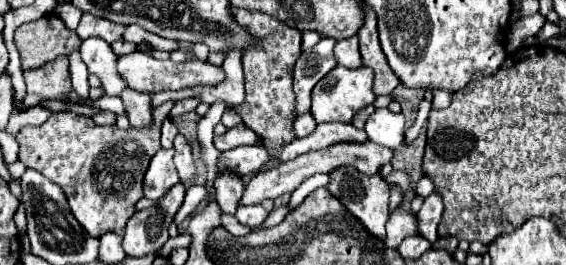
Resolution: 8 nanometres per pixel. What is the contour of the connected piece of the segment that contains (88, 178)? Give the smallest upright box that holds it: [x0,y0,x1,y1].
[17,102,175,238]

